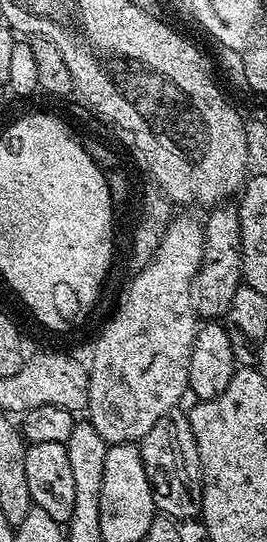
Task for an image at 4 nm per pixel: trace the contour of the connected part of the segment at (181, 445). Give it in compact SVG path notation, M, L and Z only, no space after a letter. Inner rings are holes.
M176 408L165 412L138 443L141 460L145 464L145 476L153 491L156 511L172 520L200 517L203 508L203 476L199 465L197 440L193 440L193 428L187 414Z

